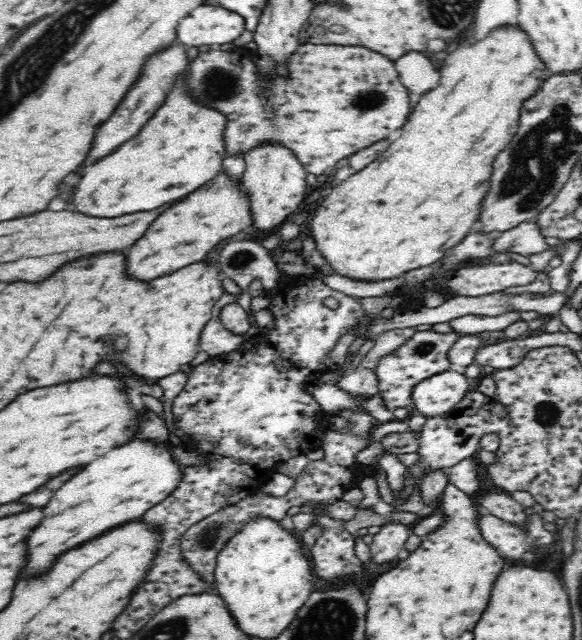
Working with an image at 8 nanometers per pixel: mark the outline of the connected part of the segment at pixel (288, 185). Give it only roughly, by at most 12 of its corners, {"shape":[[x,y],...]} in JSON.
{"shape":[[282,142],[246,152],[242,183],[260,230],[306,196],[306,168]]}

